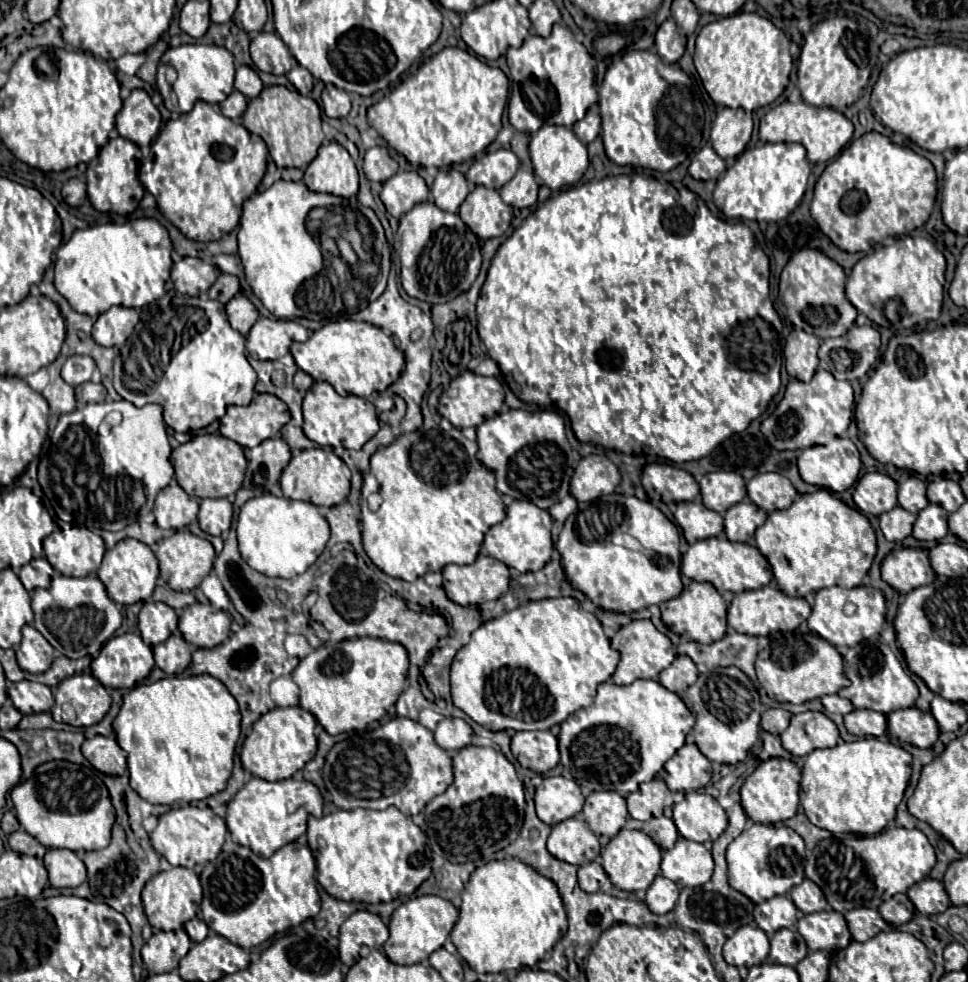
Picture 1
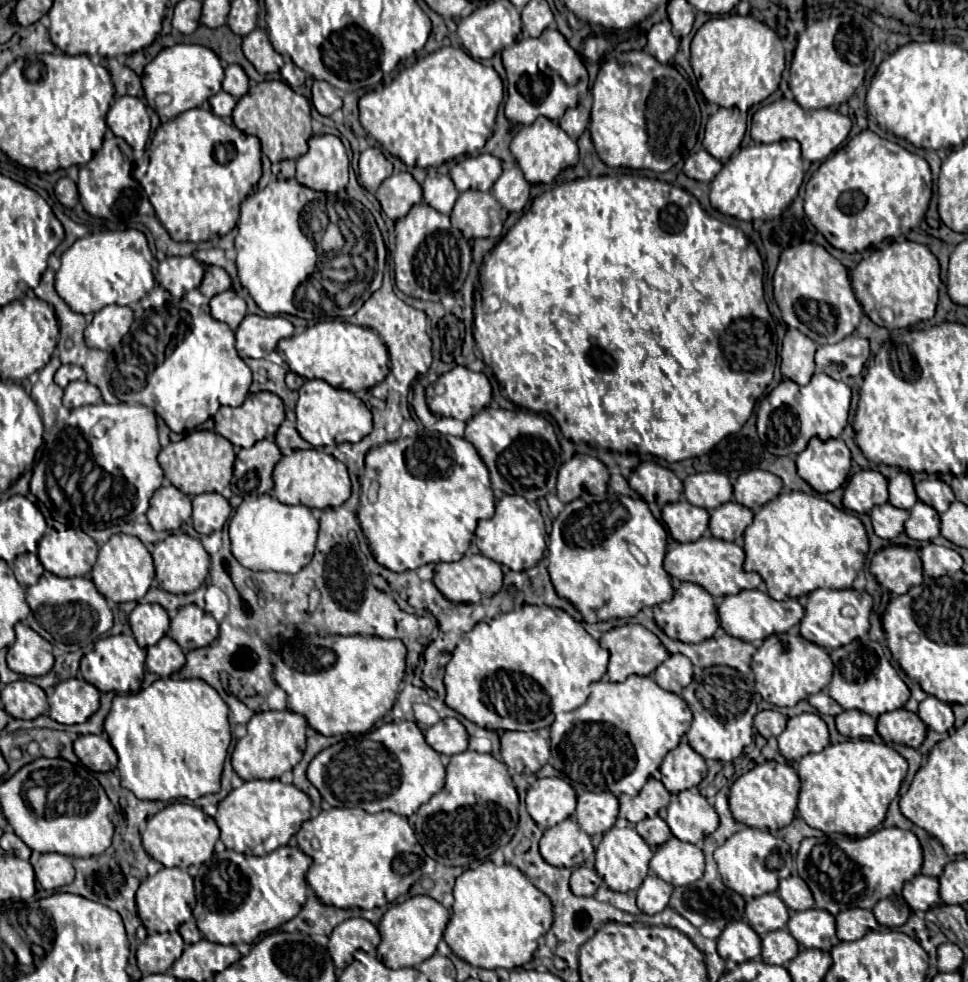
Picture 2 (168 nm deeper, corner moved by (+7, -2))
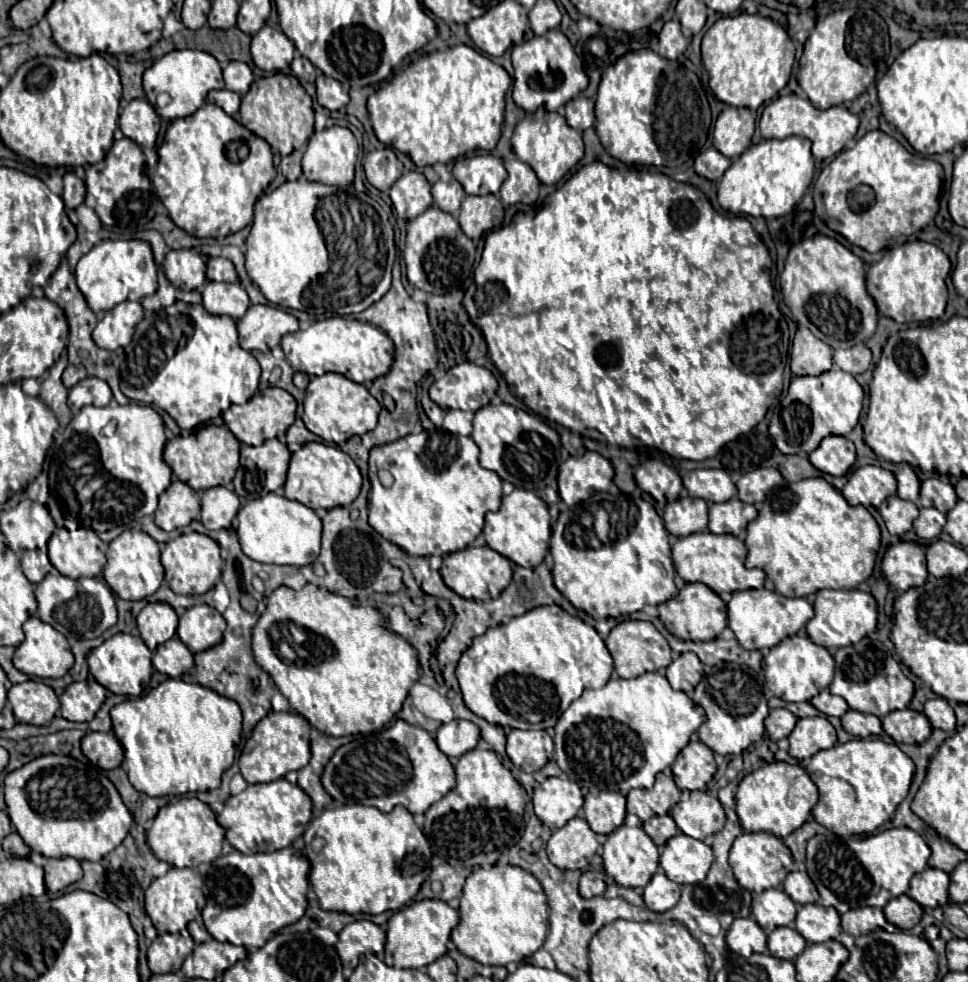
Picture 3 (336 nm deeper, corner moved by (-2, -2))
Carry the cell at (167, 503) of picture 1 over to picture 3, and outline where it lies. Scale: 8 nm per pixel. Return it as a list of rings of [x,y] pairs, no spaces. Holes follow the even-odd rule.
[[[173,480],[169,488],[159,496],[155,524],[163,530],[183,528],[189,526],[189,522],[199,516],[199,510],[201,510],[199,492],[181,480]]]

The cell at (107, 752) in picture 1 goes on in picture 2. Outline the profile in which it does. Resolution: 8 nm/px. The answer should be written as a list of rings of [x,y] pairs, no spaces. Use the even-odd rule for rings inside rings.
[[[78,736],[74,742],[74,752],[80,762],[94,772],[112,772],[118,764],[118,756],[112,744],[102,736]]]

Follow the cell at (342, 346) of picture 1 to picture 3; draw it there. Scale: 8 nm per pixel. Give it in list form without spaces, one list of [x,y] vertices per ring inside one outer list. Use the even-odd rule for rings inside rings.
[[[343,316],[313,322],[307,330],[285,334],[281,338],[281,348],[295,372],[305,372],[309,376],[339,372],[359,384],[373,382],[375,378],[385,376],[393,362],[393,342],[383,330],[375,328],[369,322],[359,322]]]

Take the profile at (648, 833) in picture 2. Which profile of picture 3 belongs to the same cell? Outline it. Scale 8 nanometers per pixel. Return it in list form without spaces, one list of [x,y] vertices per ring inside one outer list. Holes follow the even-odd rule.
[[[665,814],[665,816],[653,816],[653,818],[645,820],[643,828],[645,828],[645,832],[651,836],[651,840],[659,848],[663,848],[663,844],[677,834],[677,826],[675,826],[675,822],[673,822],[673,818],[669,814]]]

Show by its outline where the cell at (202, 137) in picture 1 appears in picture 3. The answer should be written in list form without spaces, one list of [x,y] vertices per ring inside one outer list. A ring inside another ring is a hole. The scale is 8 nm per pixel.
[[[209,102],[191,116],[175,120],[167,128],[165,140],[158,149],[158,156],[157,165],[150,172],[152,186],[169,210],[173,222],[177,222],[177,226],[197,238],[223,238],[245,228],[253,220],[255,200],[277,176],[269,144],[249,132],[239,122],[235,122],[219,106],[213,106]]]

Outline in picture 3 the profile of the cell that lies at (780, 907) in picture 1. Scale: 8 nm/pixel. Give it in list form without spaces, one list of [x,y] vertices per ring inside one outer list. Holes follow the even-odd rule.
[[[769,888],[769,890],[753,896],[751,914],[757,920],[757,924],[767,934],[771,934],[779,926],[793,924],[793,918],[797,914],[797,906],[781,888]]]

